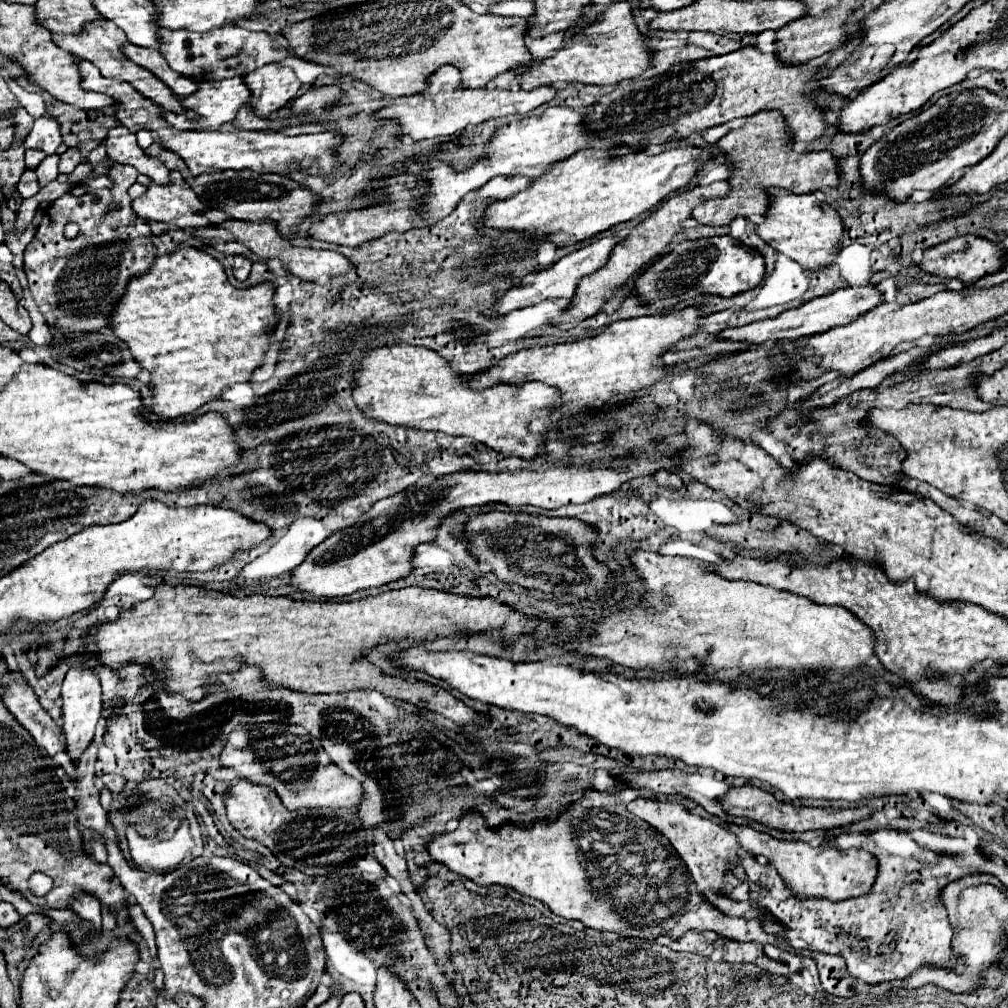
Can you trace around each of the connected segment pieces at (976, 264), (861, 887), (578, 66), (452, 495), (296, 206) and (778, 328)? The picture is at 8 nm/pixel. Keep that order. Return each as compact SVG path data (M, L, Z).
M975 235L955 237L955 239L949 239L945 243L939 243L935 247L925 249L923 259L919 261L919 267L929 275L937 275L937 277L943 277L943 279L959 279L965 285L971 285L977 279L981 279L983 275L995 273L1001 267L1003 255L995 253L997 245L999 243L993 243L993 241L983 239L983 237L975 237Z
M727 825L739 839L741 847L751 853L765 853L769 863L773 863L785 881L787 889L797 897L823 897L829 901L843 901L849 897L865 895L873 887L873 855L863 849L841 851L837 847L811 847L803 841L779 841L767 833L759 833L751 827Z
M627 1L609 5L597 19L579 31L557 55L545 59L543 85L569 81L583 85L615 85L623 79L639 77L651 65L651 53L647 51L649 37L639 35L633 13Z
M593 459L547 465L537 471L521 469L515 473L489 473L471 471L469 465L469 469L465 471L455 471L447 475L425 475L415 483L413 491L407 489L377 501L367 513L363 513L365 517L359 525L337 531L321 545L317 545L313 553L309 553L307 559L293 571L291 585L305 593L331 599L371 587L381 587L411 573L411 559L415 555L415 547L435 541L435 529L447 513L465 507L481 507L495 503L505 503L511 507L535 505L541 509L559 509L563 505L579 505L595 497L613 493L627 481L627 469L599 465Z
M157 141L145 149L149 157L157 157L165 161L169 169L175 169L183 175L183 179L189 183L189 187L197 193L197 197L209 207L209 209L221 209L225 211L227 219L239 219L239 221L273 221L277 231L283 237L293 235L293 231L315 211L317 199L313 193L305 187L293 189L293 181L285 179L285 175L273 175L273 173L255 173L249 169L235 171L235 169L215 169L215 171L205 171L201 175L191 175L187 171L187 165L177 157L177 153L169 153L167 149L161 149Z
M867 285L867 287L857 287L857 289L837 289L833 293L815 297L807 303L803 303L801 307L795 309L787 309L781 315L773 317L773 319L763 319L763 321L753 321L745 327L727 327L725 331L721 331L719 339L729 339L729 341L743 341L747 345L763 345L767 341L783 341L783 339L797 339L797 337L805 337L805 335L815 335L815 333L825 333L833 327L841 327L841 325L849 325L851 321L857 321L859 317L867 315L869 311L873 311L879 303L883 301L883 295L877 291L875 285Z

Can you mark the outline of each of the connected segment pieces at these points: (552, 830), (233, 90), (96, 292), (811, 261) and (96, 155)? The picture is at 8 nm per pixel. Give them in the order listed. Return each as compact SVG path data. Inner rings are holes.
M623 789L623 791L619 791L619 793L587 791L587 793L583 795L583 799L579 799L577 803L573 803L573 807L569 807L565 813L561 813L559 819L557 819L555 823L545 823L545 821L541 821L541 823L537 823L537 825L533 825L533 827L505 825L505 827L501 827L501 829L497 829L497 831L487 829L487 827L485 827L485 821L483 821L483 817L481 817L479 813L467 813L467 815L463 815L463 817L459 819L459 829L457 829L457 831L439 835L439 837L435 837L435 839L429 843L429 855L433 857L433 861L443 863L447 869L451 869L453 873L457 873L457 875L461 875L461 877L467 877L467 879L471 879L471 881L475 881L475 883L479 883L479 885L493 885L493 883L497 883L497 885L503 885L503 887L511 887L511 889L515 889L515 891L521 893L521 895L527 895L527 897L533 897L533 899L545 903L555 915L565 917L565 919L577 919L577 921L581 921L581 923L583 923L585 927L589 927L589 929L597 929L597 931L615 931L615 933L621 933L621 935L625 935L625 937L641 937L641 939L655 939L655 937L659 937L659 935L667 935L667 937L671 937L671 939L679 939L679 937L681 937L683 933L687 933L689 929L695 929L697 933L713 931L713 933L717 933L719 937L731 939L731 941L769 943L771 935L763 931L763 921L761 921L761 919L729 917L729 915L721 913L721 911L715 909L713 905L707 902L702 902L700 905L693 905L693 903L699 901L699 891L697 891L697 887L693 885L693 879L691 879L691 875L689 875L685 863L681 861L681 857L679 857L677 851L673 849L673 845L671 845L657 829L649 827L645 821L633 817L633 815L625 809L627 803L631 803L631 801L637 799L637 797L651 797L651 791L647 791L647 793L643 793L641 789Z
M231 77L231 79L223 79L223 81L203 81L199 83L199 89L189 95L189 97L177 97L183 109L195 111L197 121L191 121L191 117L173 113L173 111L165 111L161 109L161 117L165 117L165 121L169 125L173 125L175 129L219 129L223 123L229 123L235 119L235 113L239 111L239 107L243 107L249 101L251 93L247 89L247 85L243 83L241 77Z
M113 163L109 173L115 181L113 189L99 191L95 197L93 193L83 197L65 193L61 199L53 201L49 209L45 209L49 213L49 221L41 221L33 241L25 249L25 275L31 297L49 325L71 331L105 329L109 313L113 313L129 277L151 267L155 259L151 229L133 213L131 199L127 195L127 189L137 181L137 175L139 173L133 167ZM113 201L119 209L109 211L109 203ZM69 221L75 221L81 227L79 235L71 241L63 237L63 227Z
M769 189L769 207L765 221L757 225L757 235L775 251L791 257L803 269L827 267L837 259L839 237L843 235L843 223L837 211L813 199L813 195L795 195L785 189Z
M101 143L101 145L97 145L91 153L89 153L89 165L97 165L97 163L107 163L109 161L109 157L105 155L105 143Z

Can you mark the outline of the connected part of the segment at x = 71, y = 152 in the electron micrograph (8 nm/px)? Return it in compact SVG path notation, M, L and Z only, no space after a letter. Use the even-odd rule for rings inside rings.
M67 149L63 155L61 155L61 161L59 161L59 173L73 173L73 169L81 163L81 153L79 149Z

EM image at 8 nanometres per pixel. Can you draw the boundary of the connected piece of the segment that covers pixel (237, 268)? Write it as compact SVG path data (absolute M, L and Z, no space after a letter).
M235 257L233 275L235 275L239 281L245 281L245 279L249 277L249 271L251 271L251 261L247 261L245 257Z

